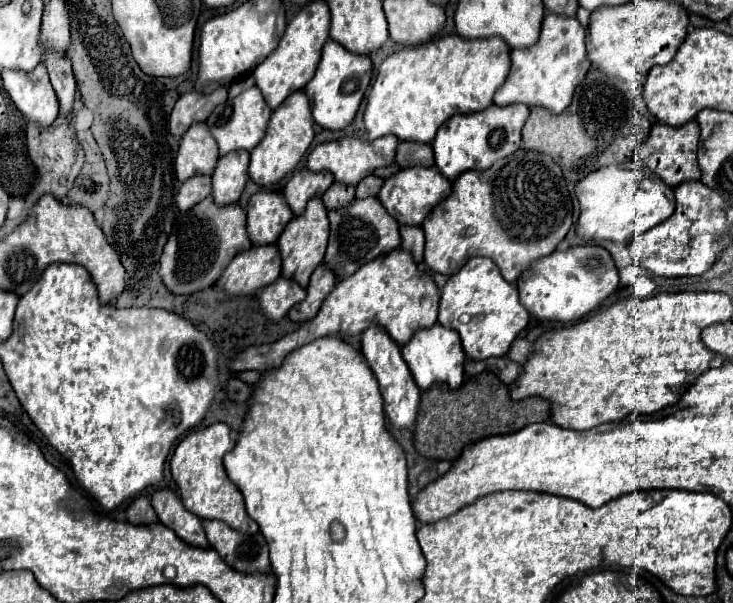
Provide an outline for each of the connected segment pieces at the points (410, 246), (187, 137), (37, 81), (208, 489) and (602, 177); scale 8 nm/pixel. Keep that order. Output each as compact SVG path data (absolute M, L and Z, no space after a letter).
M400 227L400 237L402 237L402 245L400 249L410 251L414 261L420 265L422 263L422 255L424 255L424 231L420 227Z
M204 123L192 125L184 133L184 137L180 139L180 151L176 155L176 177L178 177L178 181L184 183L184 181L188 181L190 177L196 177L196 175L212 175L218 157L220 157L218 155L218 145L212 139L212 135L208 133L208 127Z
M40 63L32 73L2 71L4 89L28 123L50 127L58 117L58 99Z
M214 423L206 429L186 435L178 443L178 447L172 455L172 461L170 461L170 469L172 469L172 477L174 477L176 485L180 487L182 503L188 511L198 515L200 519L224 521L228 527L232 527L240 533L254 535L258 531L258 525L256 525L256 521L252 521L248 517L246 507L244 507L244 497L236 489L236 485L228 479L226 469L224 469L224 455L234 445L236 445L236 441L230 435L230 427L226 423Z
M628 161L622 165L608 165L586 175L576 185L576 197L580 201L580 217L576 235L584 241L614 241L628 245L632 237L646 233L660 225L674 213L674 189L664 185L648 169Z

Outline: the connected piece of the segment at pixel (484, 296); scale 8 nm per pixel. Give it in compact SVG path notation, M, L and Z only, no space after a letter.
M472 257L442 287L438 323L458 331L464 353L472 361L504 357L528 321L530 315L518 299L516 285L504 281L498 267L488 257Z

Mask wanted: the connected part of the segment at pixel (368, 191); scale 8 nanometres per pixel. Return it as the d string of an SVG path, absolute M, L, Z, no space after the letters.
M374 175L366 177L364 181L360 181L360 183L356 185L356 197L358 197L358 199L364 199L364 197L374 197L374 195L378 195L382 183L384 183L384 181L382 181L380 177L374 177Z

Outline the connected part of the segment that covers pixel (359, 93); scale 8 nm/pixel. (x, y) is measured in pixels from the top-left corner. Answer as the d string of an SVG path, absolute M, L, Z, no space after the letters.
M330 39L322 49L322 61L316 69L316 75L304 87L304 91L310 99L314 121L322 129L328 129L328 131L346 129L354 121L354 115L364 99L370 77L372 77L372 63L370 63L368 55L350 53L342 45L338 45L336 41Z

